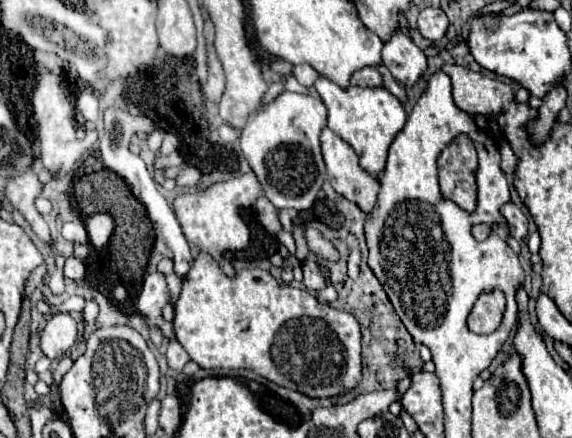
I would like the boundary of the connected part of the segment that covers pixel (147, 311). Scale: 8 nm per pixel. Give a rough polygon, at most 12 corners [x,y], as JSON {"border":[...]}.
{"border":[[145,276],[135,308],[149,330],[175,338],[173,324],[161,310],[169,302],[165,276]]}

